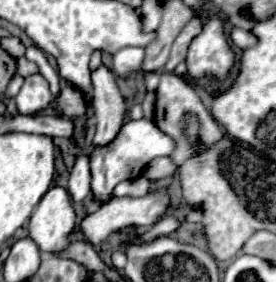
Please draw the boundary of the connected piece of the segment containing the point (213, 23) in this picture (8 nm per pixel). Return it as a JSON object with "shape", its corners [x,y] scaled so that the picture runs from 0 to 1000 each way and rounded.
{"shape":[[[768,60],[739,82],[732,117],[696,145],[681,174],[674,230],[688,273],[703,280],[725,280],[754,259],[768,259],[783,280],[812,280],[826,266],[833,238],[848,230],[848,188],[790,60]]]}

